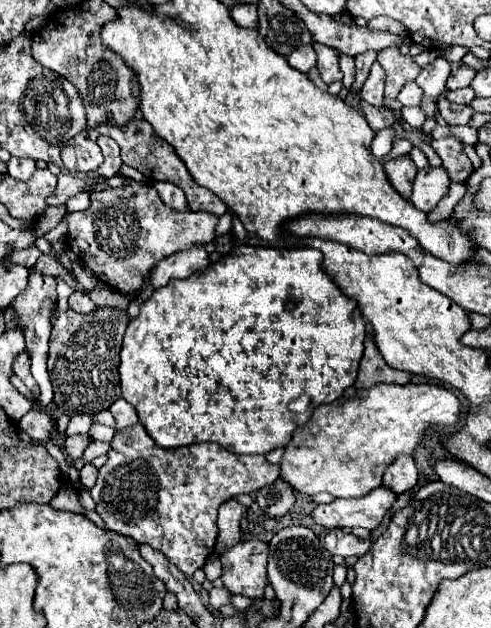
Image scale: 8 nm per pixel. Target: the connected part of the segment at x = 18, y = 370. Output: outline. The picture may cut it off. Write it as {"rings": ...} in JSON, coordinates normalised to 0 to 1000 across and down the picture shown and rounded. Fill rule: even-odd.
{"rings":[[[45,559],[45,562],[33,568],[33,575],[29,575],[29,597],[37,597],[37,600],[53,610],[53,616],[57,616],[61,626],[65,626],[65,639],[77,642],[81,623],[77,623],[77,616],[73,616],[73,607],[69,607],[69,600],[65,600],[65,594],[61,594],[61,572],[57,572],[57,562],[53,562],[53,559]]]}

